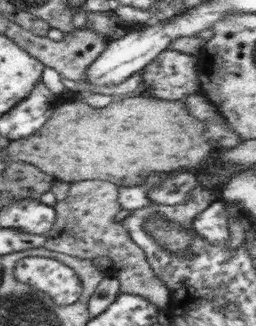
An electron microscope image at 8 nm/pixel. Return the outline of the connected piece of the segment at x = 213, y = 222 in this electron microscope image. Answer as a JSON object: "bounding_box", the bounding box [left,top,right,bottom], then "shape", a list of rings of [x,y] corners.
{"bounding_box":[193,200,230,245],"shape":[[[216,200],[206,210],[196,215],[193,219],[193,226],[210,243],[220,245],[230,240],[227,216],[225,204]]]}

